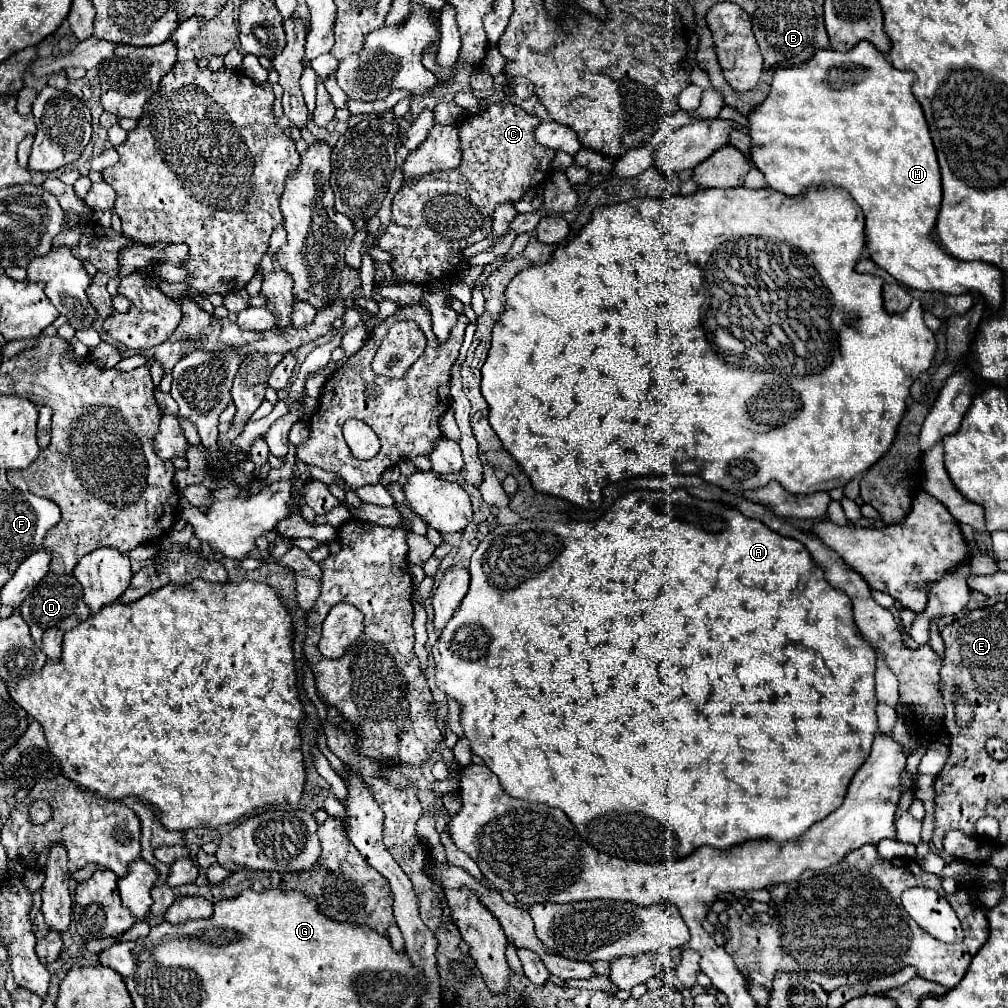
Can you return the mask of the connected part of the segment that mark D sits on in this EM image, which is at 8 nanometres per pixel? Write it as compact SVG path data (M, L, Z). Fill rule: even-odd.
M48 573L34 587L34 591L24 599L20 611L22 611L24 621L30 627L30 635L34 639L36 647L40 647L40 651L50 661L58 661L60 659L62 637L64 637L64 631L66 631L66 625L72 629L80 621L88 619L88 615L90 615L88 607L82 601L82 587L80 587L80 583L72 575L56 575L56 573Z

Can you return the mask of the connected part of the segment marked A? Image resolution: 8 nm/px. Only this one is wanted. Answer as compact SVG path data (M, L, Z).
M648 477L624 479L624 481L612 483L610 487L604 489L602 505L594 511L592 521L572 521L572 523L522 521L522 523L516 523L516 525L510 525L510 527L506 527L506 525L496 527L494 531L490 531L480 541L478 549L474 551L474 555L470 559L468 571L470 571L470 589L468 589L466 597L462 599L462 605L458 607L454 617L444 627L440 639L432 647L432 655L434 655L434 663L436 663L436 685L448 697L454 697L460 703L460 707L462 707L460 723L464 727L464 735L470 741L470 749L472 749L472 753L480 755L484 759L484 763L498 775L502 787L512 797L520 797L520 799L526 799L526 801L542 801L546 805L560 807L570 817L570 821L574 823L574 827L582 835L582 839L588 841L592 847L596 847L602 853L608 853L608 855L614 855L614 857L620 857L620 859L626 859L626 861L668 863L668 861L676 861L676 859L690 855L696 847L702 847L702 845L710 845L710 847L716 847L716 849L722 851L722 849L728 849L728 847L734 847L734 845L740 845L740 843L746 843L746 841L756 841L756 839L772 839L776 843L794 841L806 829L810 829L814 823L822 821L826 815L830 815L834 809L838 809L842 805L842 799L846 795L846 789L848 789L854 773L870 755L872 741L878 733L878 721L876 721L878 701L876 701L876 695L874 695L876 653L856 629L854 615L852 615L852 603L850 603L848 595L830 587L830 583L824 577L824 571L817 563L814 563L812 555L806 551L806 547L800 541L796 541L792 537L780 537L780 533L768 529L760 521L752 521L752 519L744 517L734 507L724 507L724 505L714 503L714 501L696 499L690 493L686 493L684 489L662 491L660 485L650 481Z

